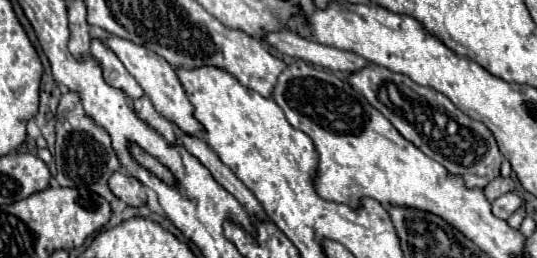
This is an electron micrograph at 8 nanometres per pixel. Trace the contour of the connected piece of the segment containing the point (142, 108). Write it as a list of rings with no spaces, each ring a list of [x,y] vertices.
[[[147,97],[135,99],[135,101],[133,101],[133,107],[135,107],[135,111],[139,113],[141,119],[145,119],[153,129],[161,131],[161,135],[165,135],[167,141],[173,141],[173,143],[175,143],[175,133],[173,133],[173,131],[175,131],[175,125],[173,125],[171,121],[163,119],[163,117],[155,111],[153,103],[151,103]]]

